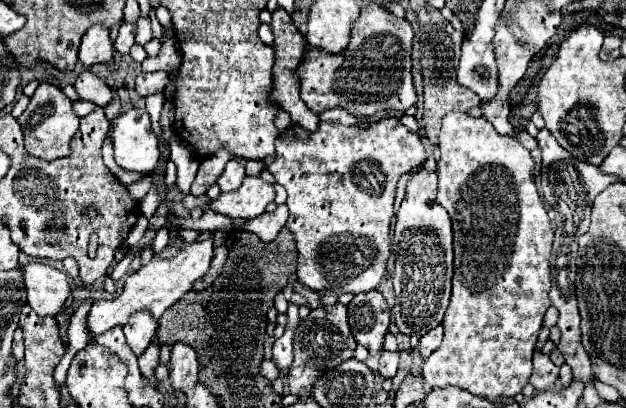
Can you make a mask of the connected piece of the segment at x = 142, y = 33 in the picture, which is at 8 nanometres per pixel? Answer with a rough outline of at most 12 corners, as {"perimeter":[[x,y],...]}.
{"perimeter":[[146,18],[138,20],[136,44],[144,46],[150,42],[152,28]]}

